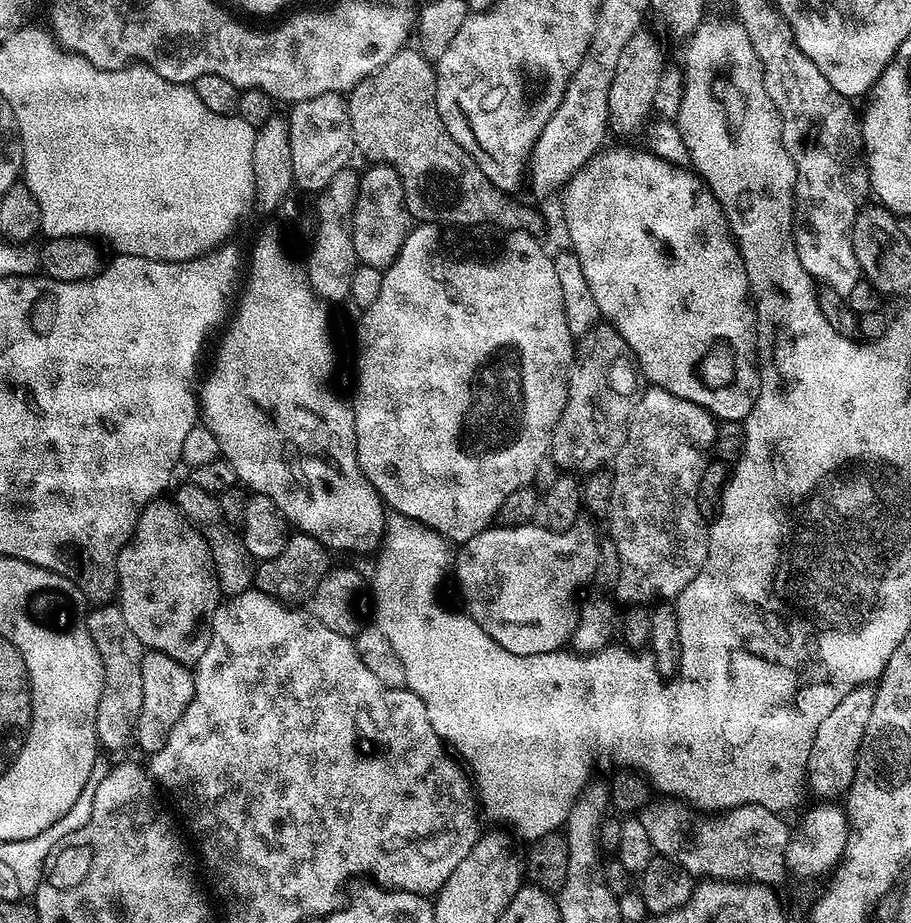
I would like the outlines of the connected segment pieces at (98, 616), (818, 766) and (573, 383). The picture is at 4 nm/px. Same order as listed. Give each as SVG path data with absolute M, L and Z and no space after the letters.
M119 603L93 607L86 619L104 675L102 694L96 707L96 739L103 751L105 748L108 752L120 752L127 744L133 743L138 714L142 714L142 658L146 649L138 638L134 638L130 626L126 626Z
M853 690L850 694L846 694L846 698L842 702L838 702L838 706L834 706L834 710L830 710L830 714L822 722L822 726L818 726L818 734L814 738L814 746L810 750L810 758L808 759L808 770L806 773L806 788L817 796L820 802L836 802L839 798L847 797L850 786L854 782L854 770L856 769L856 759L858 758L858 750L862 746L862 738L866 734L866 722L870 722L870 710L874 706L874 695L868 690Z
M600 322L593 332L586 333L584 341L581 344L579 341L572 357L572 369L568 372L566 406L562 410L562 418L558 418L558 426L552 431L551 463L568 474L601 471L602 466L607 465L626 442L630 412L638 403L636 387L639 384L642 384L642 380L638 375L636 356L622 338L622 334L615 332L606 322Z

